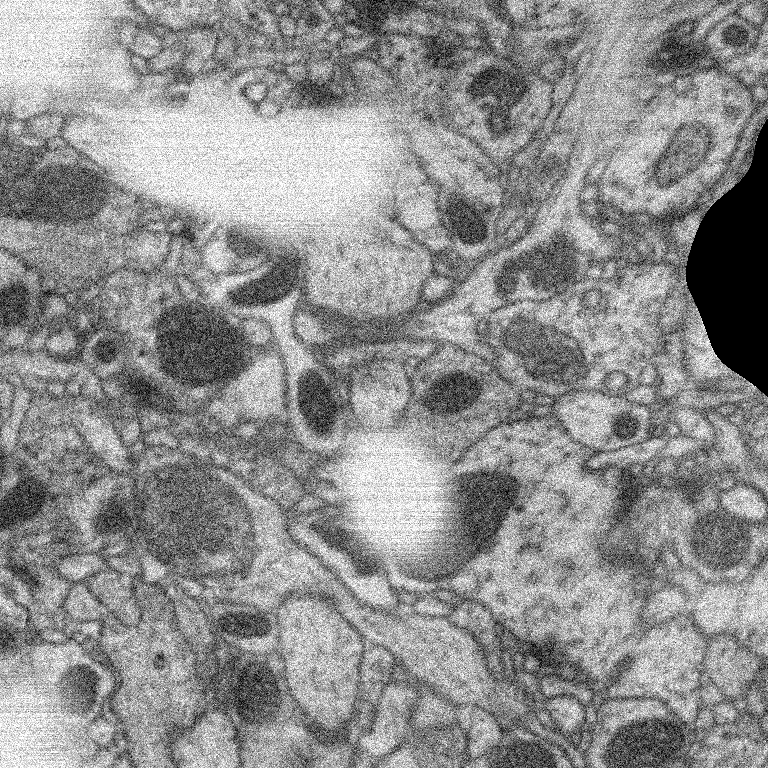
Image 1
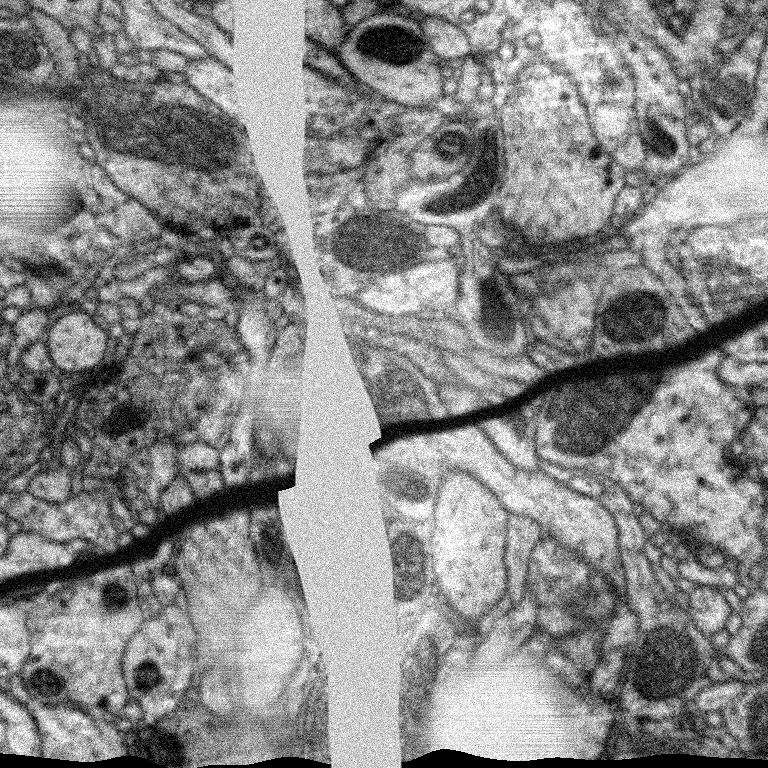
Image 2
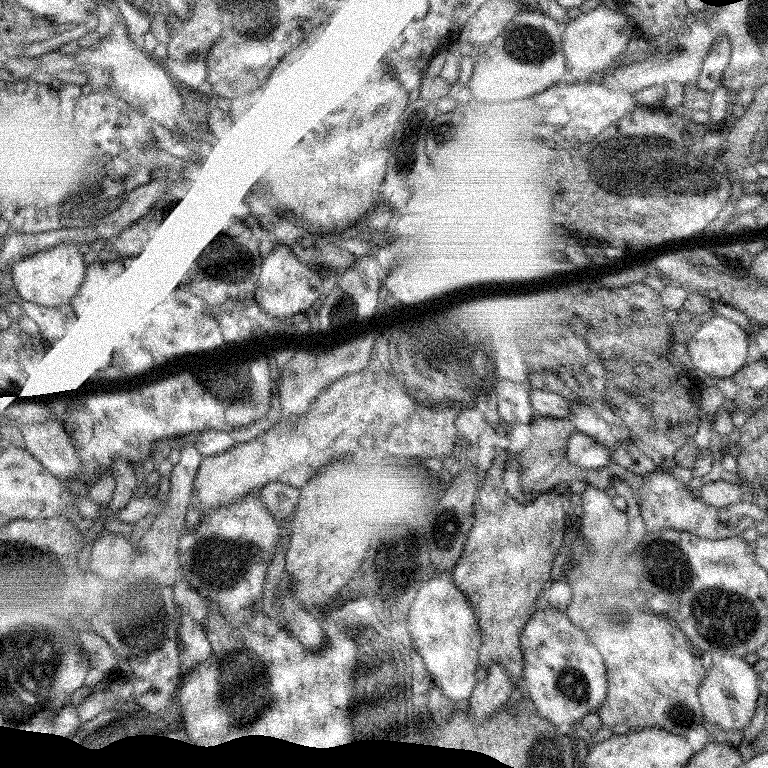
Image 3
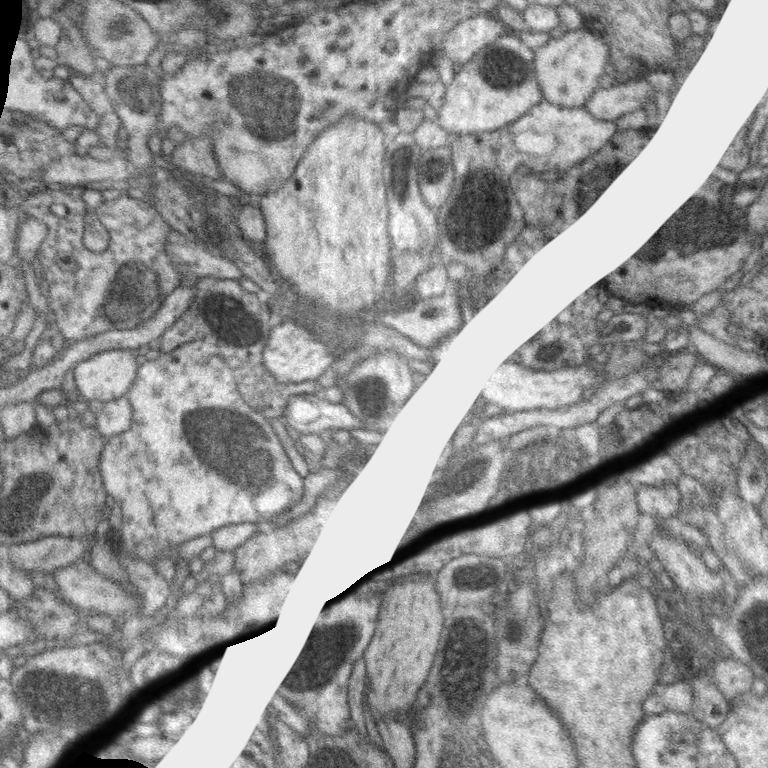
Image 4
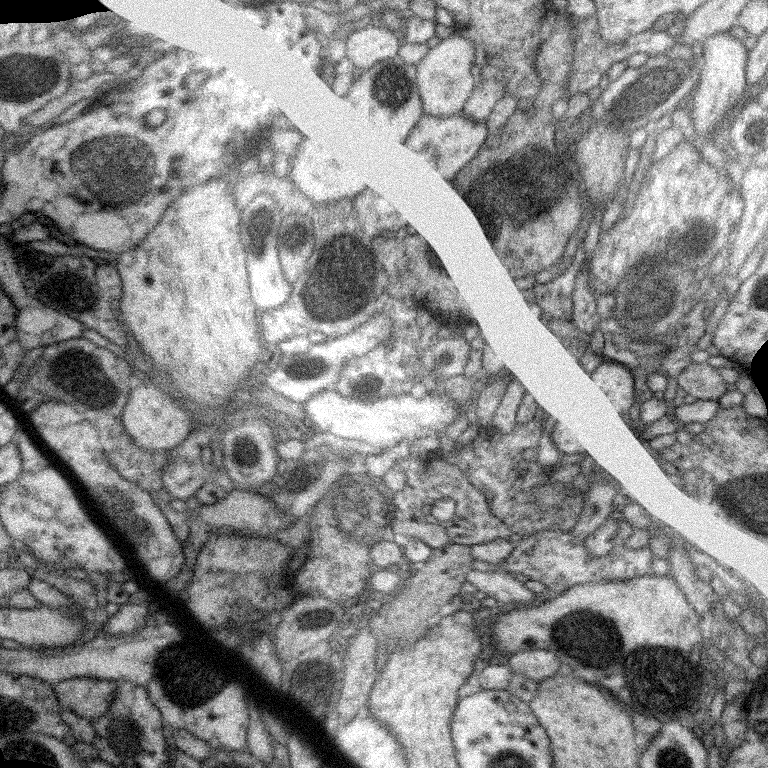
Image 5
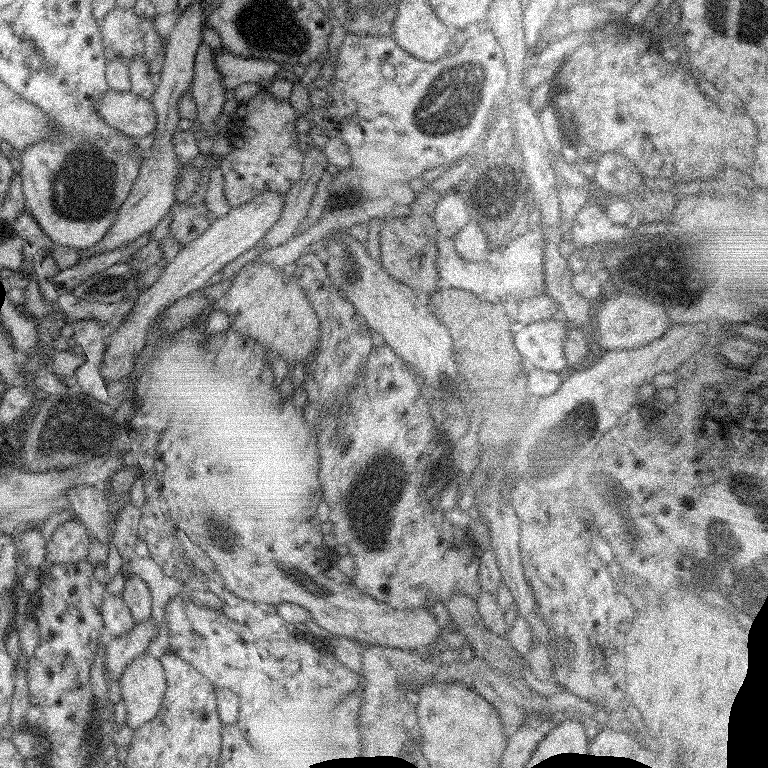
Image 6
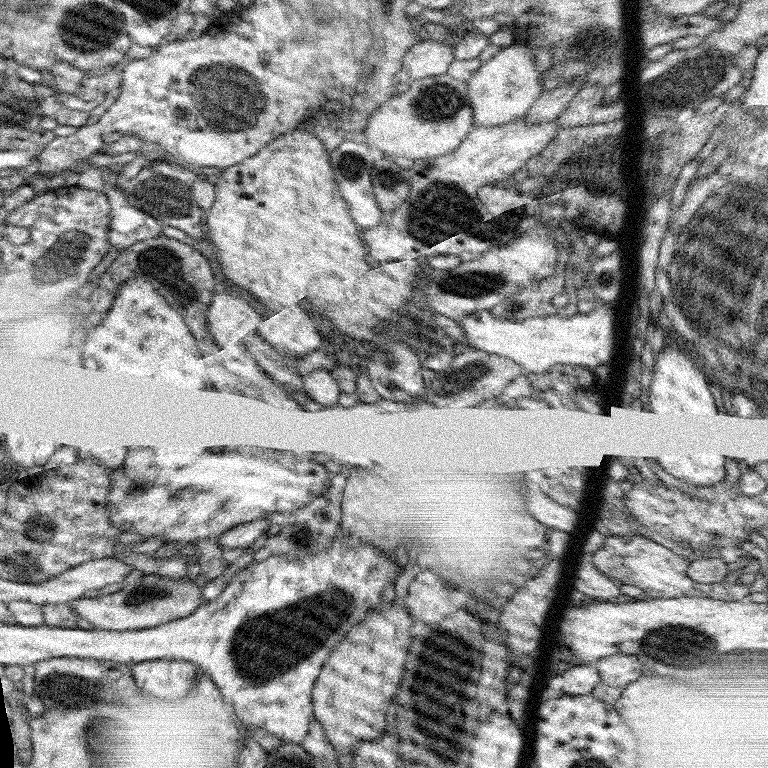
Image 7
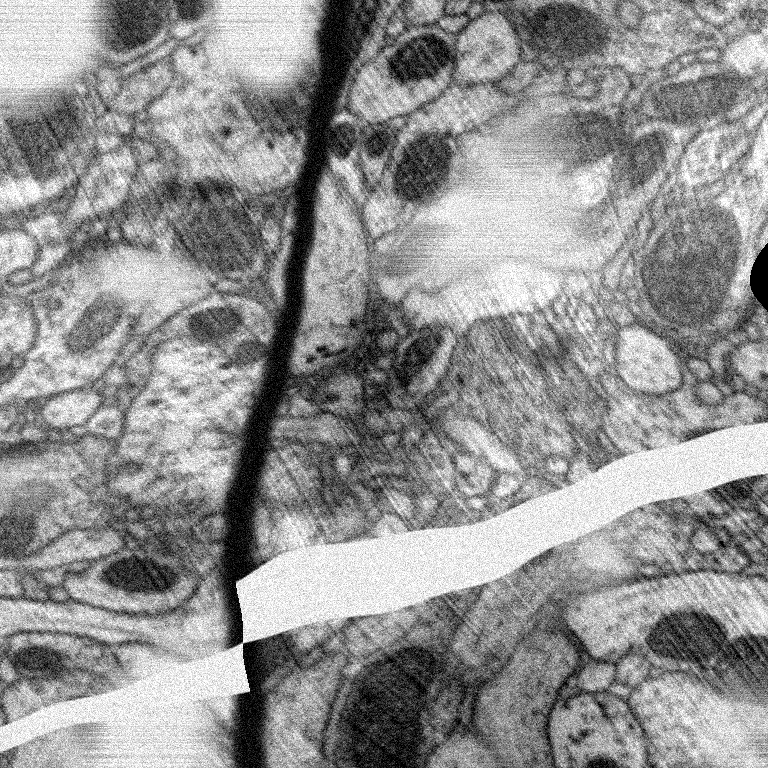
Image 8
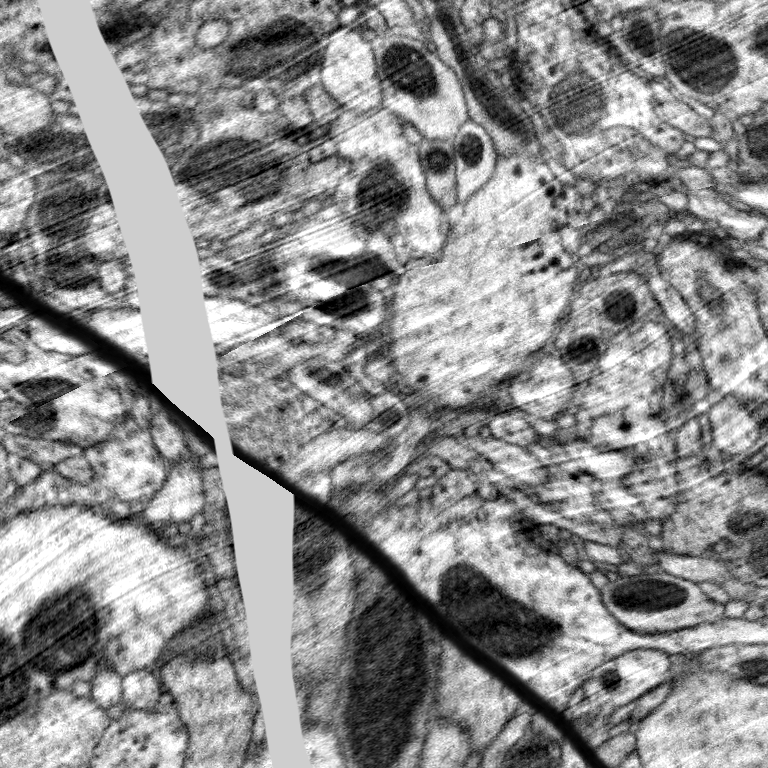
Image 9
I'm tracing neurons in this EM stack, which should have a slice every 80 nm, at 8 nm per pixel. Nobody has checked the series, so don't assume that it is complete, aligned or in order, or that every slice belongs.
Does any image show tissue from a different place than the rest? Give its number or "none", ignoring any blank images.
6

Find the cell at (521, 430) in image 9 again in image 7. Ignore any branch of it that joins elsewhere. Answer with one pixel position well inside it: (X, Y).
(322, 388)

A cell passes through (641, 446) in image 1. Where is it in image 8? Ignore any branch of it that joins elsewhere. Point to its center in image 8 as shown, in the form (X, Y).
(108, 422)

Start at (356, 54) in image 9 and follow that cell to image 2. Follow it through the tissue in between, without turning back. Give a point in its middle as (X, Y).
(310, 10)

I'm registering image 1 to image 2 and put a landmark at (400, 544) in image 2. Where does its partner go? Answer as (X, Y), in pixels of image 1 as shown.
(252, 680)

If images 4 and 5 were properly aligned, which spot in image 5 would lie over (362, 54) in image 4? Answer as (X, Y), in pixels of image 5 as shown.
(223, 100)

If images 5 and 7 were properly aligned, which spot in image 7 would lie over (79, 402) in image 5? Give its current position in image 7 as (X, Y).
(171, 295)

